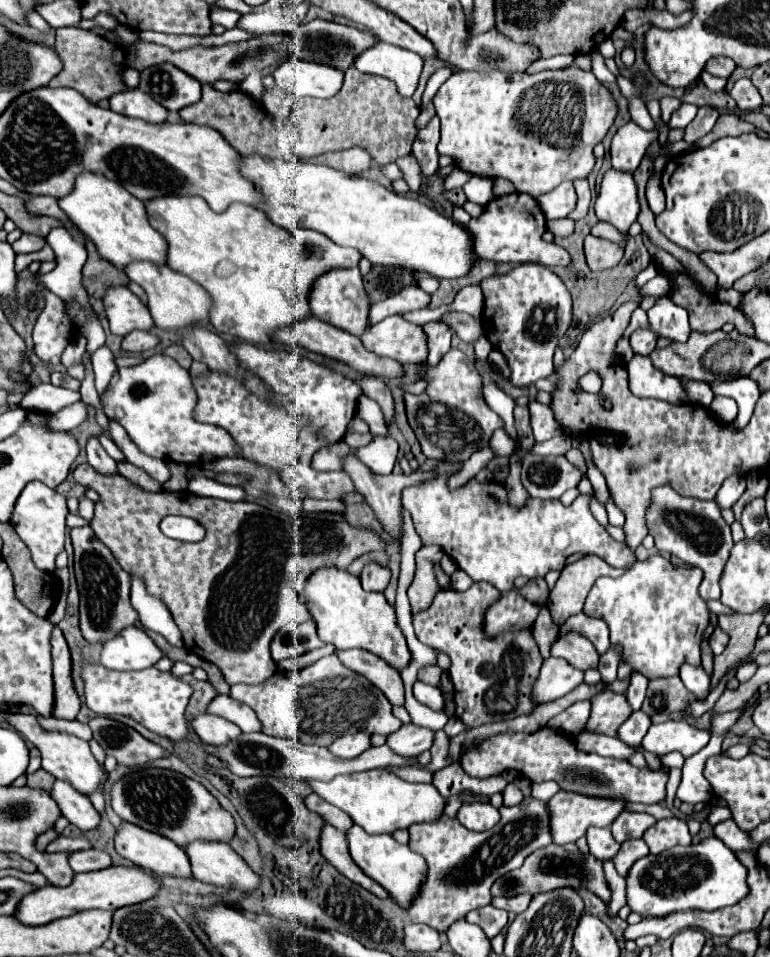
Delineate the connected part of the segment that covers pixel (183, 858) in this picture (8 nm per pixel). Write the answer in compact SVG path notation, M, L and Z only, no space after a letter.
M122 823L116 831L116 851L134 865L168 877L192 877L188 855L174 841L144 831L132 823Z

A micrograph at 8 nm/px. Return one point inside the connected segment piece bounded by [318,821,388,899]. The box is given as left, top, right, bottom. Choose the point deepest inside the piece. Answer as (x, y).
(333, 844)

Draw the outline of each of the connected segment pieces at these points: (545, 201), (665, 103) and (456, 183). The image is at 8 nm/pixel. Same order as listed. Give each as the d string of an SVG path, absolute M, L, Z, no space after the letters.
M562 183L558 185L552 193L540 195L536 201L540 201L540 209L544 211L546 219L560 219L560 217L568 217L574 207L576 207L576 191L572 183Z
M672 97L660 99L660 119L666 123L666 121L670 119L672 111L678 109L678 107L680 107L680 101L678 101L678 99L672 99Z
M454 167L452 172L444 179L444 186L445 188L449 188L449 190L462 188L462 185L468 183L468 179L470 179L468 173L464 173L462 169Z

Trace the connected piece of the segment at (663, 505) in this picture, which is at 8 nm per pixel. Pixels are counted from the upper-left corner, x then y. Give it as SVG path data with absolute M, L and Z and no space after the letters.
M668 485L656 487L652 491L652 499L654 499L654 503L652 503L652 507L646 515L646 521L648 521L650 533L654 535L656 549L666 551L666 553L682 559L684 563L702 569L704 579L700 583L700 597L704 601L720 599L718 579L720 579L722 567L728 559L728 553L730 553L734 541L732 541L732 535L730 535L730 525L724 523L718 505L714 501L692 499L690 507L686 507L684 505L686 497L680 497Z

